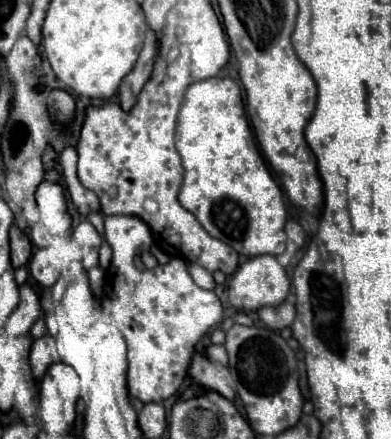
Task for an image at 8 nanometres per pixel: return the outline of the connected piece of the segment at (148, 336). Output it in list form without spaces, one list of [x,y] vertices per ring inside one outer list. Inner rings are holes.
[[[128,215],[104,217],[104,225],[106,225],[106,241],[114,251],[110,265],[110,271],[114,273],[114,299],[102,303],[102,313],[120,329],[128,347],[126,353],[128,395],[130,399],[140,399],[142,403],[162,403],[180,389],[186,377],[194,345],[212,325],[220,323],[222,305],[214,295],[214,291],[206,291],[192,281],[184,259],[172,259],[166,265],[158,265],[158,269],[142,269],[142,271],[136,269],[134,255],[146,251],[148,246],[153,244],[150,228],[144,221],[140,221],[140,217],[128,217]]]

